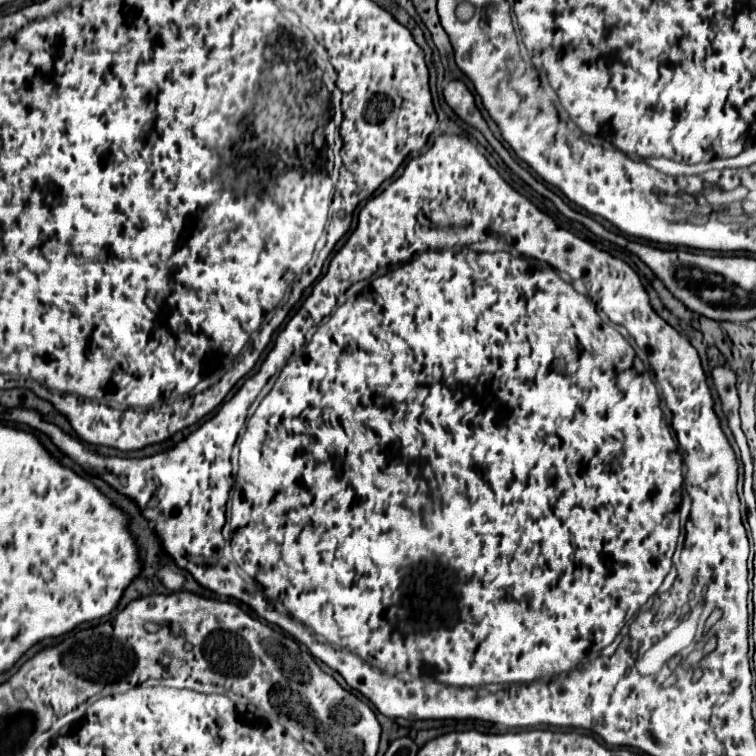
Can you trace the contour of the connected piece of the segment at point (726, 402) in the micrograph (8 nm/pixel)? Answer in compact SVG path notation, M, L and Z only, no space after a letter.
M716 366L712 370L712 378L714 378L714 386L718 390L718 396L722 400L722 410L728 418L728 424L736 436L738 446L740 446L740 452L748 452L746 436L740 430L740 416L738 416L740 400L738 400L738 392L736 392L736 374L728 366Z

